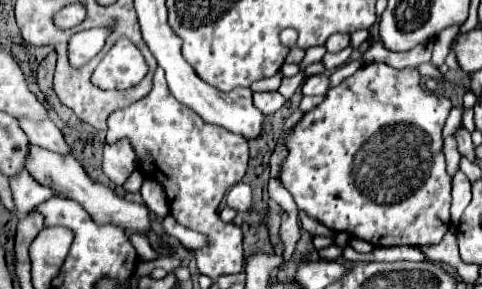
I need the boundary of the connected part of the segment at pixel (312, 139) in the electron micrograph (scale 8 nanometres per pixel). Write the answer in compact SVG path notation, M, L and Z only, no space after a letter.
M370 62L364 68L360 68L360 72L356 72L348 80L344 80L342 84L330 88L326 98L316 108L306 112L302 116L302 120L284 136L288 156L286 156L284 164L280 166L280 180L282 180L284 188L292 194L300 212L322 222L324 226L328 226L332 230L362 238L362 240L370 242L372 246L428 246L428 244L438 244L450 226L452 176L446 172L446 162L444 162L444 152L442 152L442 126L448 118L450 108L452 108L452 102L446 96L438 96L438 94L422 88L420 74L416 68L398 70L398 68L392 68L384 62Z

